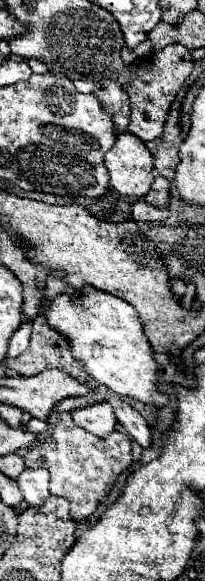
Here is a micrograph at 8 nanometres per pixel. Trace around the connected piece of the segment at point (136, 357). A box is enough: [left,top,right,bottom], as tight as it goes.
[47,288,169,408]

